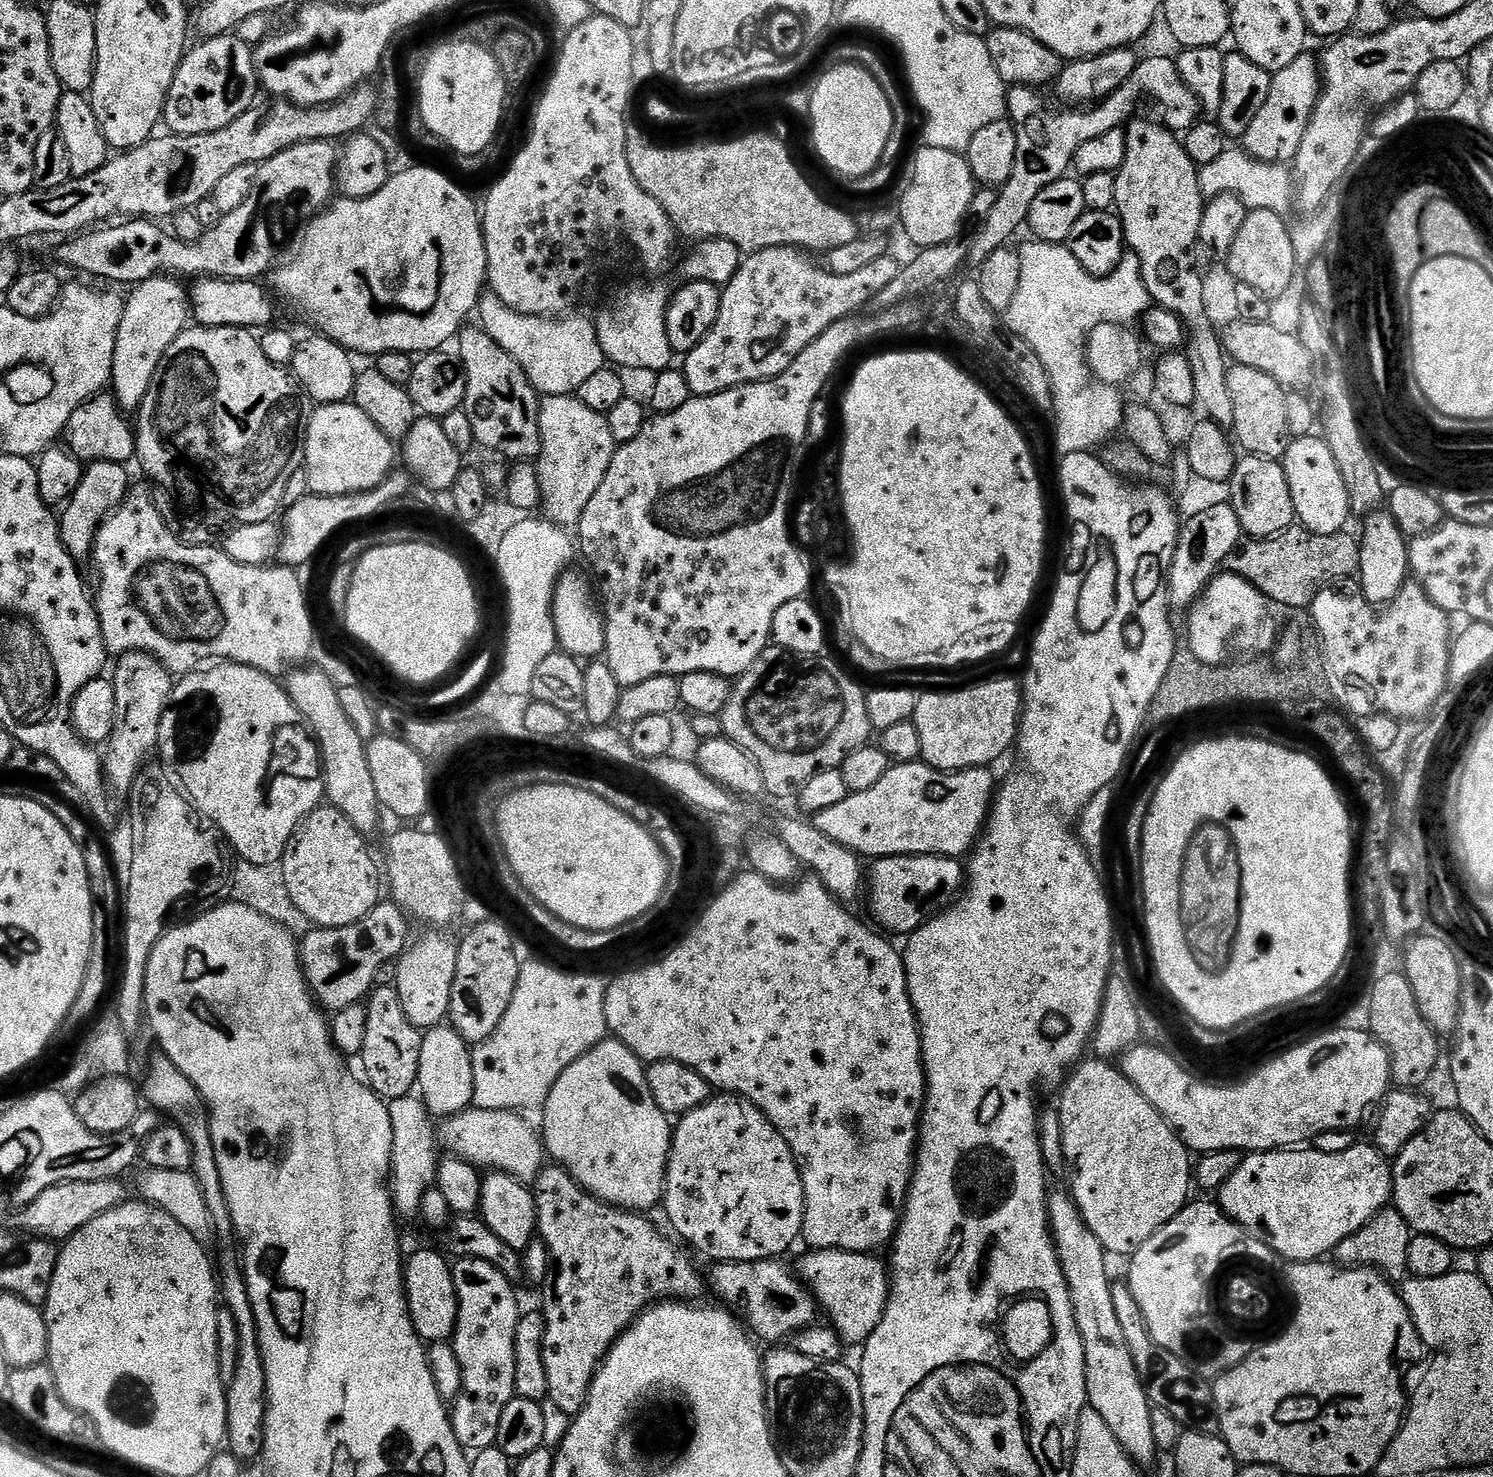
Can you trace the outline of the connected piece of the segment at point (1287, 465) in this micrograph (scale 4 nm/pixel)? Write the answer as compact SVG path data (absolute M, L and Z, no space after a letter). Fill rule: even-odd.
M1309 434L1293 439L1282 457L1296 520L1314 534L1334 534L1350 519L1346 487L1325 439Z

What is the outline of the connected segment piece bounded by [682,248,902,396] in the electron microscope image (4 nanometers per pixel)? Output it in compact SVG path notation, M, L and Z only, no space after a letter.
M767 248L743 257L734 278L723 285L718 320L710 334L706 334L706 338L702 338L702 342L683 357L682 371L693 396L718 394L782 374L782 370L786 370L786 366L790 366L790 362L794 362L794 358L798 358L814 338L830 330L834 322L855 317L859 308L871 305L876 296L882 294L894 278L898 278L902 267L901 261L896 261L892 254L886 254L854 274L830 274L823 266L815 268L807 258L795 248Z

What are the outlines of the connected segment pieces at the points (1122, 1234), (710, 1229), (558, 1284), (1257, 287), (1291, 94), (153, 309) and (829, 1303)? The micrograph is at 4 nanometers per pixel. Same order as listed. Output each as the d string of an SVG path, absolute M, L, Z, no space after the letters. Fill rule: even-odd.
M1099 1058L1091 1059L1077 1064L1063 1081L1064 1093L1058 1104L1063 1163L1072 1171L1070 1195L1076 1201L1084 1225L1096 1235L1105 1253L1112 1255L1113 1252L1128 1258L1139 1250L1142 1242L1150 1242L1150 1238L1154 1238L1154 1234L1158 1234L1158 1230L1189 1203L1188 1184L1190 1188L1194 1168L1190 1160L1188 1164L1189 1149L1176 1137L1175 1130L1160 1117L1154 1106L1150 1106L1150 1102L1146 1102L1146 1098L1142 1098L1142 1094L1138 1094L1138 1090L1134 1090L1119 1067Z
M720 1094L715 1098L709 1098L705 1104L679 1117L672 1134L672 1149L668 1151L668 1167L664 1169L664 1199L662 1209L668 1215L672 1228L677 1232L685 1245L693 1244L704 1256L709 1256L712 1262L750 1262L751 1260L771 1260L783 1257L784 1251L791 1246L795 1240L801 1239L804 1231L804 1191L802 1190L802 1178L798 1166L792 1157L790 1146L778 1134L778 1130L759 1112L748 1100L742 1100L731 1094Z
M544 1166L534 1181L534 1195L536 1197L536 1230L539 1239L544 1239L542 1245L546 1253L546 1259L550 1265L550 1271L546 1276L544 1288L544 1308L542 1315L544 1318L544 1337L542 1338L542 1366L546 1370L546 1386L548 1387L547 1403L558 1406L562 1414L570 1418L575 1418L584 1408L584 1403L588 1397L588 1391L592 1385L592 1379L596 1377L597 1370L600 1369L612 1344L621 1336L631 1324L636 1321L636 1317L644 1311L645 1308L655 1305L657 1302L696 1302L699 1301L700 1291L705 1291L706 1282L702 1276L696 1273L696 1268L692 1265L692 1260L683 1252L675 1239L667 1240L662 1233L656 1232L656 1228L647 1219L647 1215L638 1212L626 1212L623 1208L614 1208L610 1204L603 1204L595 1196L589 1196L563 1168L559 1166Z
M1257 208L1249 211L1226 257L1228 272L1233 276L1231 279L1235 283L1250 286L1250 290L1265 298L1284 296L1296 265L1290 230L1287 225L1284 226L1283 221L1285 219L1274 210Z
M1308 55L1294 58L1290 66L1274 73L1270 82L1270 94L1266 102L1262 102L1262 110L1254 114L1254 122L1250 122L1242 137L1243 151L1253 160L1280 165L1295 161L1298 146L1302 146L1302 134L1306 134L1306 126L1316 108L1322 87L1322 73L1317 57Z
M161 274L159 276L155 276L152 279L148 279L144 283L140 283L135 285L129 292L131 292L130 296L125 297L125 303L123 308L123 316L122 320L119 323L119 328L116 331L115 338L115 348L114 348L114 362L112 363L112 378L110 381L110 392L116 399L117 404L121 409L125 411L125 413L132 414L135 413L140 404L143 402L146 391L150 388L150 382L153 381L154 374L157 372L158 366L161 364L162 358L165 356L166 350L173 344L174 338L178 336L184 329L187 327L189 318L190 318L190 296L187 292L186 288L183 288L182 285L178 284L173 277Z
M818 1248L800 1260L798 1275L816 1301L821 1313L828 1315L827 1323L845 1345L863 1345L875 1330L888 1301L890 1272L875 1255L867 1252L847 1252L837 1248Z

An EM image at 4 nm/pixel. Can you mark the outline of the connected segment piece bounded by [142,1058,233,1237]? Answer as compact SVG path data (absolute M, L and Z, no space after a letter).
M159 1058L148 1068L148 1073L144 1076L144 1088L142 1084L142 1100L149 1109L155 1110L165 1117L168 1116L169 1121L174 1122L175 1127L180 1128L184 1132L187 1139L190 1140L192 1147L192 1177L198 1182L198 1186L202 1186L202 1199L206 1202L206 1210L210 1210L210 1218L215 1235L229 1236L233 1235L232 1219L230 1218L230 1206L226 1202L226 1194L222 1190L222 1178L218 1174L218 1166L214 1158L214 1146L210 1138L210 1126L208 1125L208 1110L204 1106L204 1099L198 1094L198 1090L190 1082L190 1078L186 1078L186 1074L182 1074L182 1070L178 1070L178 1066L174 1066L174 1062L170 1062L166 1058Z

